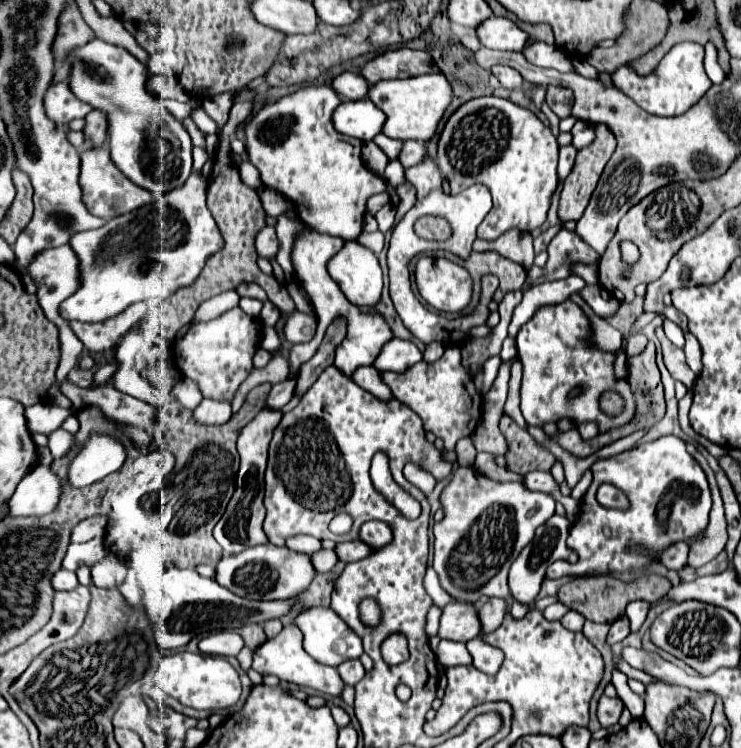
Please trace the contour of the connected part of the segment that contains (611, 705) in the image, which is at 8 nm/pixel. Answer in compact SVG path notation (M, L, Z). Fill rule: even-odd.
M601 696L601 698L599 698L597 718L599 718L599 722L601 722L603 728L609 728L609 726L617 724L621 712L623 712L623 702L621 702L621 698L607 698L607 696Z

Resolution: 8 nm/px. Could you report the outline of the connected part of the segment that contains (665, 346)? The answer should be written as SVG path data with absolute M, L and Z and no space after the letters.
M658 327L655 330L655 334L661 344L663 362L665 362L667 370L671 372L671 376L673 376L675 380L683 382L687 388L693 388L697 376L695 376L695 372L687 366L684 351L681 350L681 348L677 348L677 346L673 346L673 343L663 333L662 327Z

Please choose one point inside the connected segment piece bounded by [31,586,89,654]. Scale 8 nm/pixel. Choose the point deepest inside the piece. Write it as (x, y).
(69, 608)

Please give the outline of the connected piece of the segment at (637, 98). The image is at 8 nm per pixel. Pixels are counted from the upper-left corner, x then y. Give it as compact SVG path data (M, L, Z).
M683 42L673 46L657 64L657 70L653 70L653 74L647 76L637 76L627 68L627 86L629 86L629 98L649 114L655 116L683 114L711 88L711 80L707 78L703 68L703 46L693 42Z

